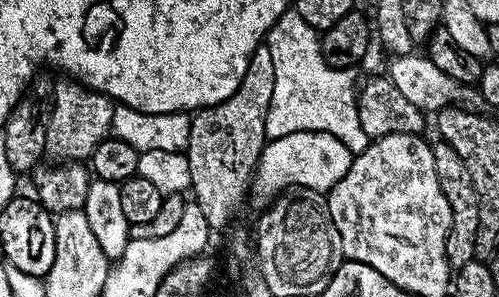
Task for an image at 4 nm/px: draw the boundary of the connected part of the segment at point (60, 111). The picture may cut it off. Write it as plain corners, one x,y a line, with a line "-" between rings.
63,80
50,94
50,120
46,128
46,151
61,163
83,163
91,159
94,148
112,134
112,117
116,111
112,99
75,80

